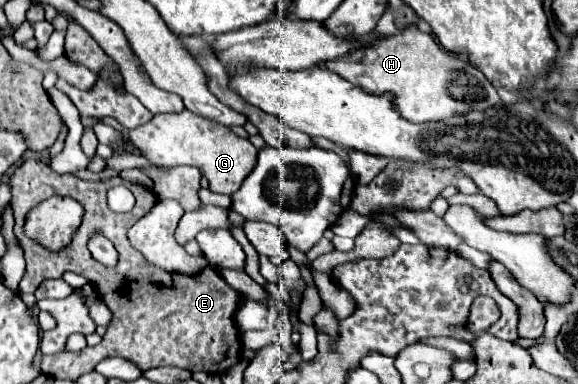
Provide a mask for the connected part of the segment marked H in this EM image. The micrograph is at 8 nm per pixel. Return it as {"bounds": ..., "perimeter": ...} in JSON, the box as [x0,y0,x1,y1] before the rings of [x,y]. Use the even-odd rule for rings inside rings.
{"bounds":[325,26,503,124],"perimeter":[[[413,26],[403,34],[373,40],[369,46],[359,48],[341,60],[327,62],[325,66],[365,92],[391,92],[395,110],[415,124],[443,122],[451,116],[465,116],[465,112],[487,110],[503,104],[493,84],[477,68],[449,54],[431,34],[423,34]]]}

